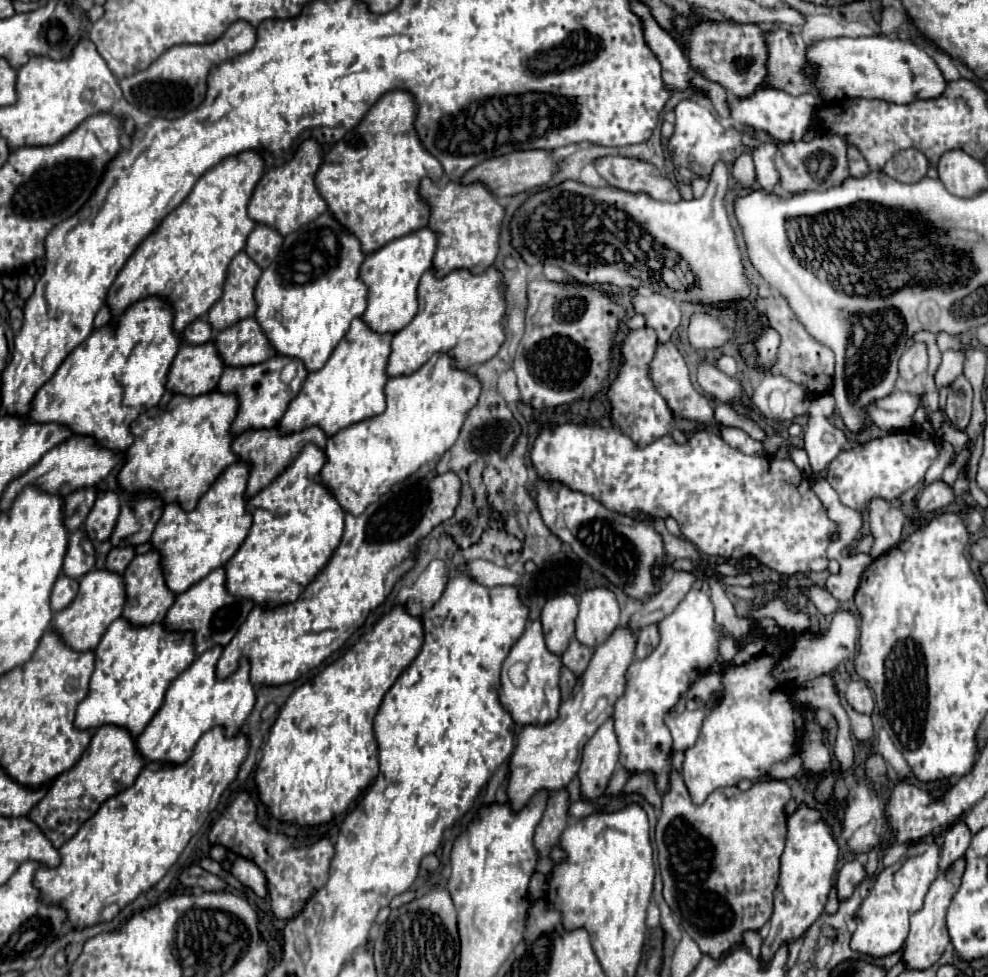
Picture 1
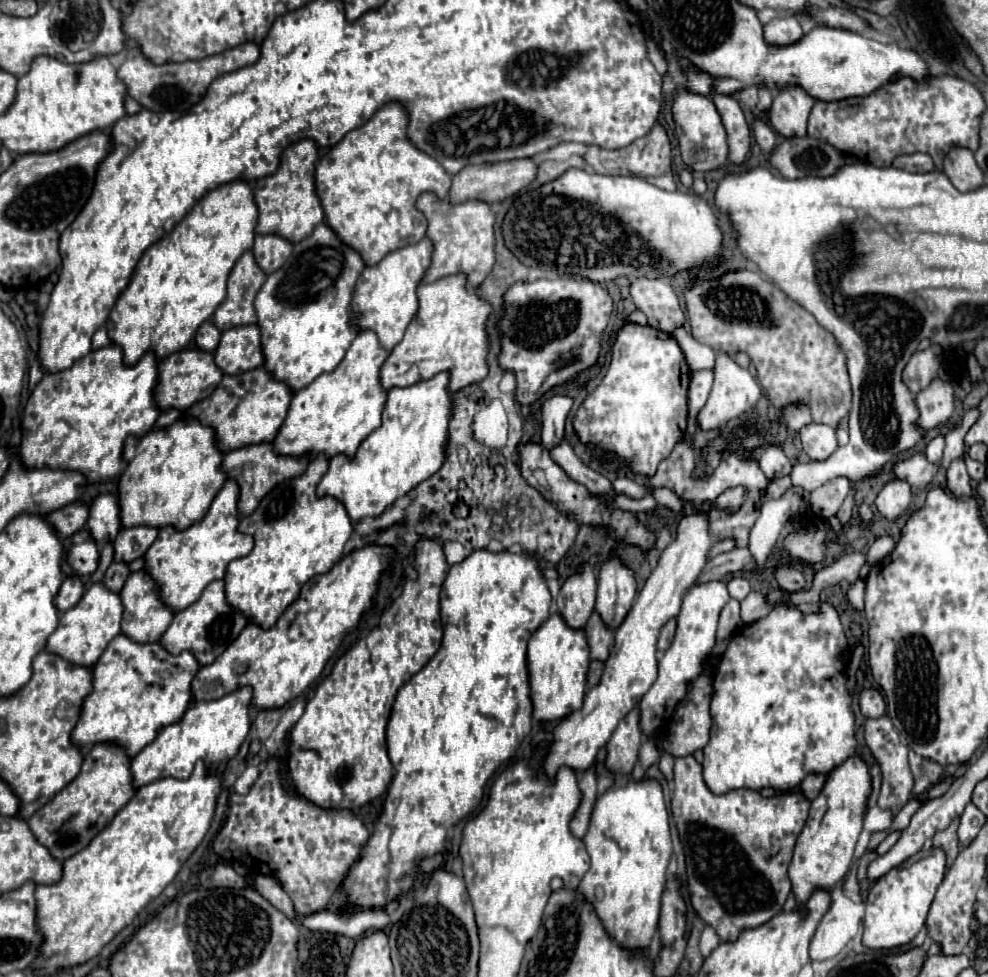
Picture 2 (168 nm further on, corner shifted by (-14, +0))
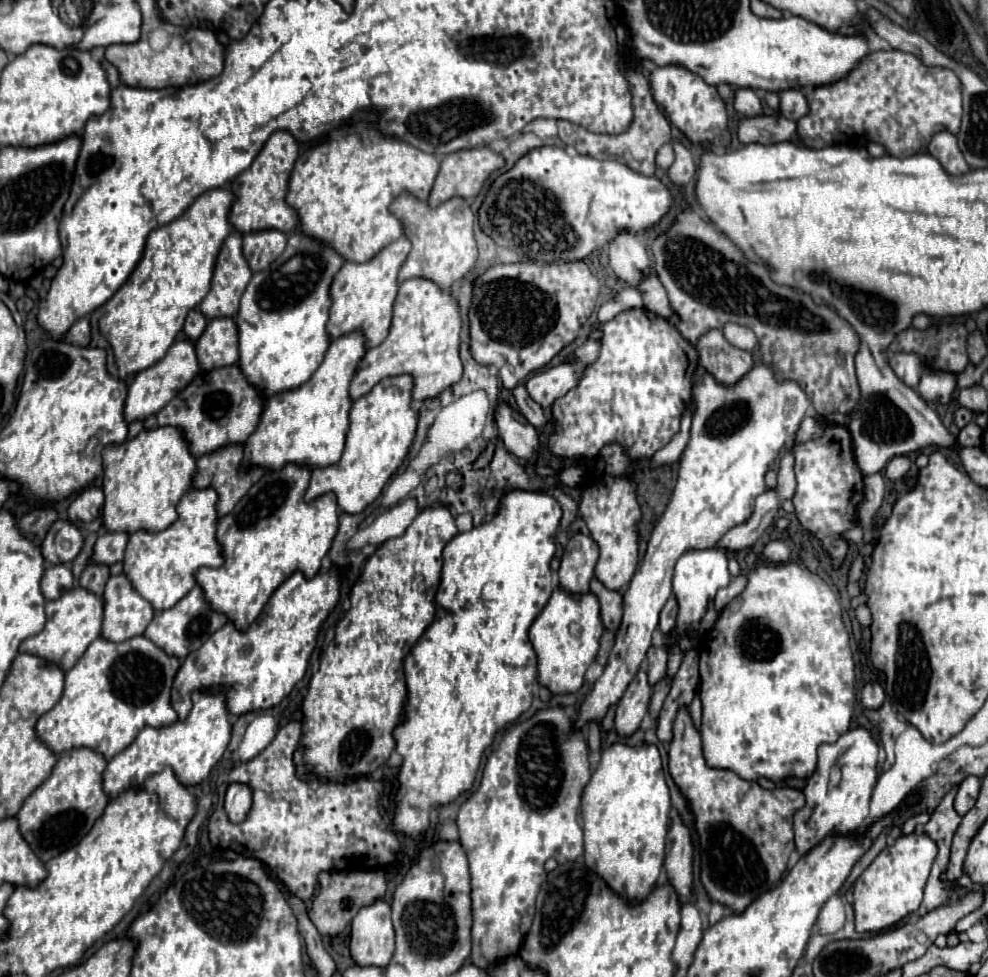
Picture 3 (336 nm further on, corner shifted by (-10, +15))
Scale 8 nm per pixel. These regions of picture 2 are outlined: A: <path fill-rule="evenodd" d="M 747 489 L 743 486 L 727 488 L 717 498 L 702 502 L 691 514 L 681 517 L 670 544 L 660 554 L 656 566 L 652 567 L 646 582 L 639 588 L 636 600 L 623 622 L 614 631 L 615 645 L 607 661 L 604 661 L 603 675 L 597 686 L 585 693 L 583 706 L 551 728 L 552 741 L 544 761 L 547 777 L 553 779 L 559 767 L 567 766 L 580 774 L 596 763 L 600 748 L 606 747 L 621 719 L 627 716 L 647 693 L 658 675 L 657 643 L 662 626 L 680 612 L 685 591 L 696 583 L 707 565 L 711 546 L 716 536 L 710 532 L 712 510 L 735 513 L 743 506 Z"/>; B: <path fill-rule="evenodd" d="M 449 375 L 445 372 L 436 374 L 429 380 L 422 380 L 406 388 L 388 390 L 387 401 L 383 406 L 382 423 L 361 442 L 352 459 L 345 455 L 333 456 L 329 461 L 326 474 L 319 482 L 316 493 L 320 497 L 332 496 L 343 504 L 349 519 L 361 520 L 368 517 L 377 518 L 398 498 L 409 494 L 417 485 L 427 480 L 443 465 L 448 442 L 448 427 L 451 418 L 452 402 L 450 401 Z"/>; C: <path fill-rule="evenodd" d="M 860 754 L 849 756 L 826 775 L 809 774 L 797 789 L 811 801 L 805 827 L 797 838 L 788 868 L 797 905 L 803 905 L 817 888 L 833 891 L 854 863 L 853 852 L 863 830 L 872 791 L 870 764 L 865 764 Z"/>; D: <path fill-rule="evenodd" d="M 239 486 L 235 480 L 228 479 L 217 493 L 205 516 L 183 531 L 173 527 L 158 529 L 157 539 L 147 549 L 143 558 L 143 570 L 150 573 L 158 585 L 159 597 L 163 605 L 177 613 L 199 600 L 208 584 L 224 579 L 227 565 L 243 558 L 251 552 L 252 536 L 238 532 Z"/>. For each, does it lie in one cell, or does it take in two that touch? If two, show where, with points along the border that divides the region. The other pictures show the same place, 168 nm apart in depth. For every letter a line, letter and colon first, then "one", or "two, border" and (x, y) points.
A: one
B: one
C: two, border (826, 775), (820, 792), (812, 801)
D: one

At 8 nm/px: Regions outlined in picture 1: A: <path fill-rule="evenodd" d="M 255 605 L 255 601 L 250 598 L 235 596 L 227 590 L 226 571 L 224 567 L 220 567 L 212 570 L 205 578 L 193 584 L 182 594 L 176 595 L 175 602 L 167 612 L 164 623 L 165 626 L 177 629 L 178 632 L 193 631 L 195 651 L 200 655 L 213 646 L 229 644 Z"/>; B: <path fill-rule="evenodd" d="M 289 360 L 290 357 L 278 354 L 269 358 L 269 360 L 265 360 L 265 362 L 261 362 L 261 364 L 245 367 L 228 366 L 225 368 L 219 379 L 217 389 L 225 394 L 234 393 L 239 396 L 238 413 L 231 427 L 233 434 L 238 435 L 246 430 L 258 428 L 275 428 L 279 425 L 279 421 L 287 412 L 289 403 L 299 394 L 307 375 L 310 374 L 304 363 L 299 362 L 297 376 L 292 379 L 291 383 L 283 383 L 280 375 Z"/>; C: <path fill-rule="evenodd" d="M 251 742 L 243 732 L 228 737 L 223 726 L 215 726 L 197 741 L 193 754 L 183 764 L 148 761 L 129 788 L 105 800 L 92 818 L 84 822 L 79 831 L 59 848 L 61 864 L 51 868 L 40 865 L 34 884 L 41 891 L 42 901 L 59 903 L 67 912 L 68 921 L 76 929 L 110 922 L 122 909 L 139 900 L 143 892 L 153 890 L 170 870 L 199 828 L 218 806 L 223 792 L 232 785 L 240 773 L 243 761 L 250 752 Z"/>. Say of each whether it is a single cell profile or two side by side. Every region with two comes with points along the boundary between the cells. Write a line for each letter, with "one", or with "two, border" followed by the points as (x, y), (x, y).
A: one
B: one
C: one

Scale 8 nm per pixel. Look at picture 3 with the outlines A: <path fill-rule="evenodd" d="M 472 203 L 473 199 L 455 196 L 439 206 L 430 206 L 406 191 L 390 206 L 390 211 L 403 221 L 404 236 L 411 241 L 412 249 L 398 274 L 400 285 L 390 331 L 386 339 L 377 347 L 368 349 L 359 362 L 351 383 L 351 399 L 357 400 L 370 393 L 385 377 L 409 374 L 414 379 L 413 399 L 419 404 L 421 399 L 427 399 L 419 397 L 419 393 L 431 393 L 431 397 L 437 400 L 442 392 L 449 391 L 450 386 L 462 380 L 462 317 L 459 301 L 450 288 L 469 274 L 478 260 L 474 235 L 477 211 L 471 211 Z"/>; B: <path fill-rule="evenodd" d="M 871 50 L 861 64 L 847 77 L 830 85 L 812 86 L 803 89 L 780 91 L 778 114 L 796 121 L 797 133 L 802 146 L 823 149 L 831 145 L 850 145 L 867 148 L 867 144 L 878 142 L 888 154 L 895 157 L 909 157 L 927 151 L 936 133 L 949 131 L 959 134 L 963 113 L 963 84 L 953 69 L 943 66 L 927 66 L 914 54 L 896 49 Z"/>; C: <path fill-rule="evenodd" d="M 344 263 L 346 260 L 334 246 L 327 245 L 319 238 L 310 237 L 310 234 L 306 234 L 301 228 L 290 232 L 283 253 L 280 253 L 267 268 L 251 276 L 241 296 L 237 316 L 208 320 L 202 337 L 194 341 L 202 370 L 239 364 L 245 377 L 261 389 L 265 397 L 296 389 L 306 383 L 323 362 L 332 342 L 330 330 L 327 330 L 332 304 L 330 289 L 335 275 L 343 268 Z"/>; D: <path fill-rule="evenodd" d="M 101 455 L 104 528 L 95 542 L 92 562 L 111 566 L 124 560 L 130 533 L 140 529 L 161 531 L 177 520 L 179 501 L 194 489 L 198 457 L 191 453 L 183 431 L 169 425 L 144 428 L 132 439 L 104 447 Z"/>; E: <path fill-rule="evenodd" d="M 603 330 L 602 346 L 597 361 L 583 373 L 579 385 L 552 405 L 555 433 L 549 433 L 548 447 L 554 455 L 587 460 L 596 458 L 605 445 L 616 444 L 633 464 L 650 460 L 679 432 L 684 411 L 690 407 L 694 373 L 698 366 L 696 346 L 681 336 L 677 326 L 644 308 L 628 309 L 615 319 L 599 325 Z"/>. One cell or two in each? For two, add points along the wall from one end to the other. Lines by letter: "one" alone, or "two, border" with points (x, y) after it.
A: two, border (400, 282), (412, 276), (424, 276), (436, 282), (442, 288), (449, 290)
B: two, border (805, 91), (808, 110), (796, 122)
C: two, border (234, 317), (233, 319), (238, 331), (238, 363)
D: two, border (103, 530), (125, 530), (129, 534)
E: one

